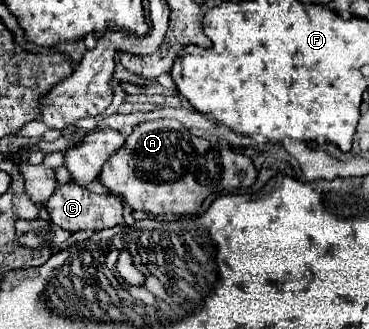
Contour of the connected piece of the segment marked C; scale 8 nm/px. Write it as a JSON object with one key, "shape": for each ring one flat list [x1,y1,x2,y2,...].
{"shape":[[67,183,55,189,51,199,45,203,51,223,59,225,61,229,67,229,71,233,75,231,101,231,105,227,123,225,123,203,117,195,97,195,87,191,85,187,75,187,75,183]]}

